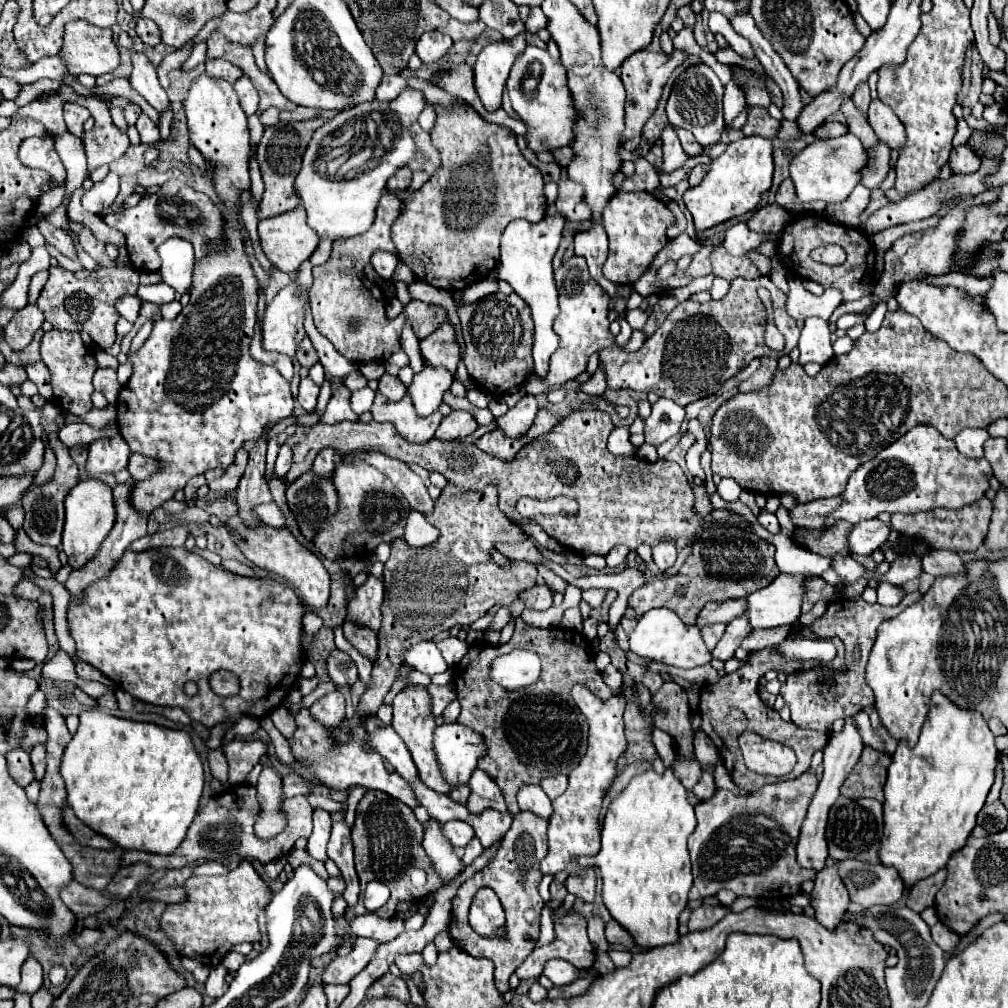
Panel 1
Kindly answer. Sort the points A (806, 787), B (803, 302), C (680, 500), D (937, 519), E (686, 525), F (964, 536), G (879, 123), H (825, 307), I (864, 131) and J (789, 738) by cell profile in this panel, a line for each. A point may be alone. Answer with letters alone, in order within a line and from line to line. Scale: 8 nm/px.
A
B H
C E
D F
G
I
J

